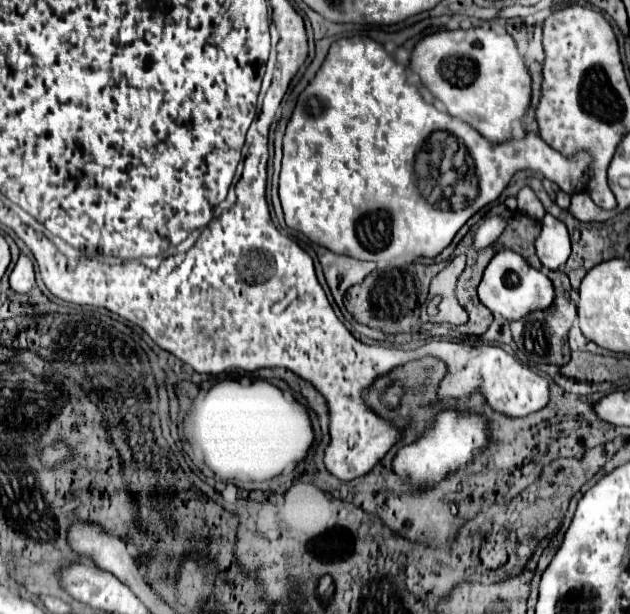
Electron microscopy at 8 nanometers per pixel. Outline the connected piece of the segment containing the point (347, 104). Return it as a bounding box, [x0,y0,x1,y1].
[279,37,593,261]

